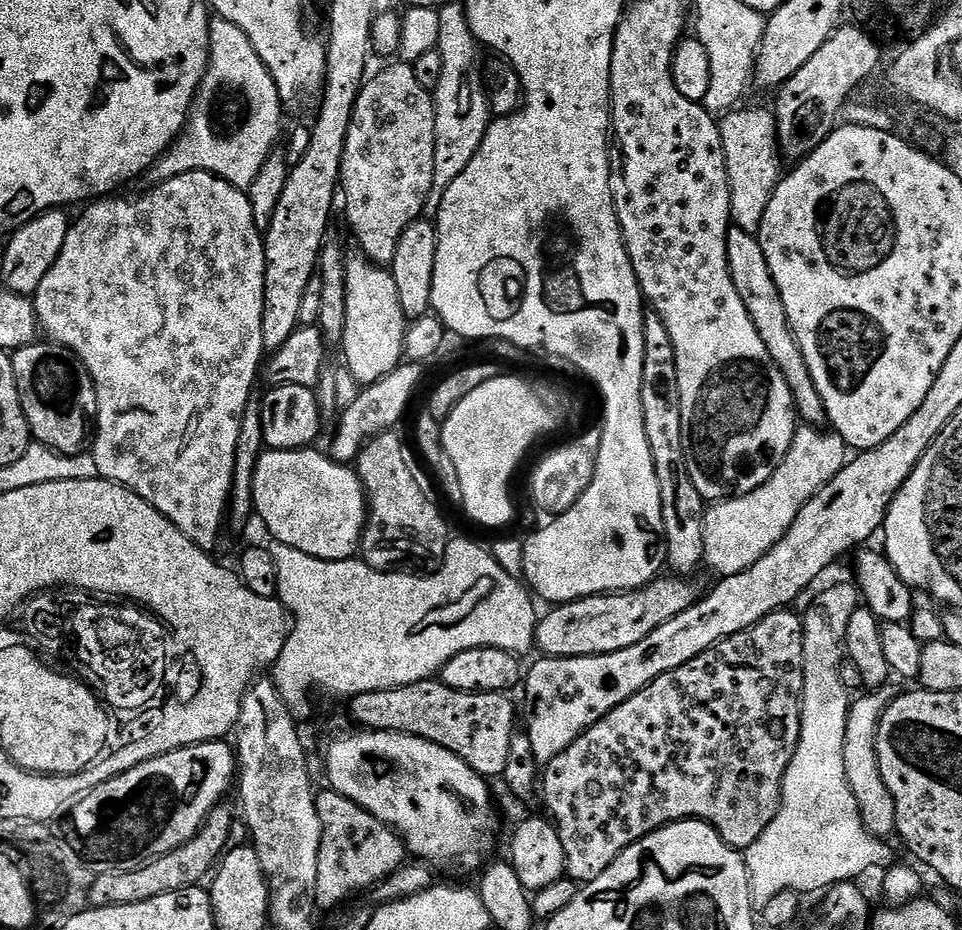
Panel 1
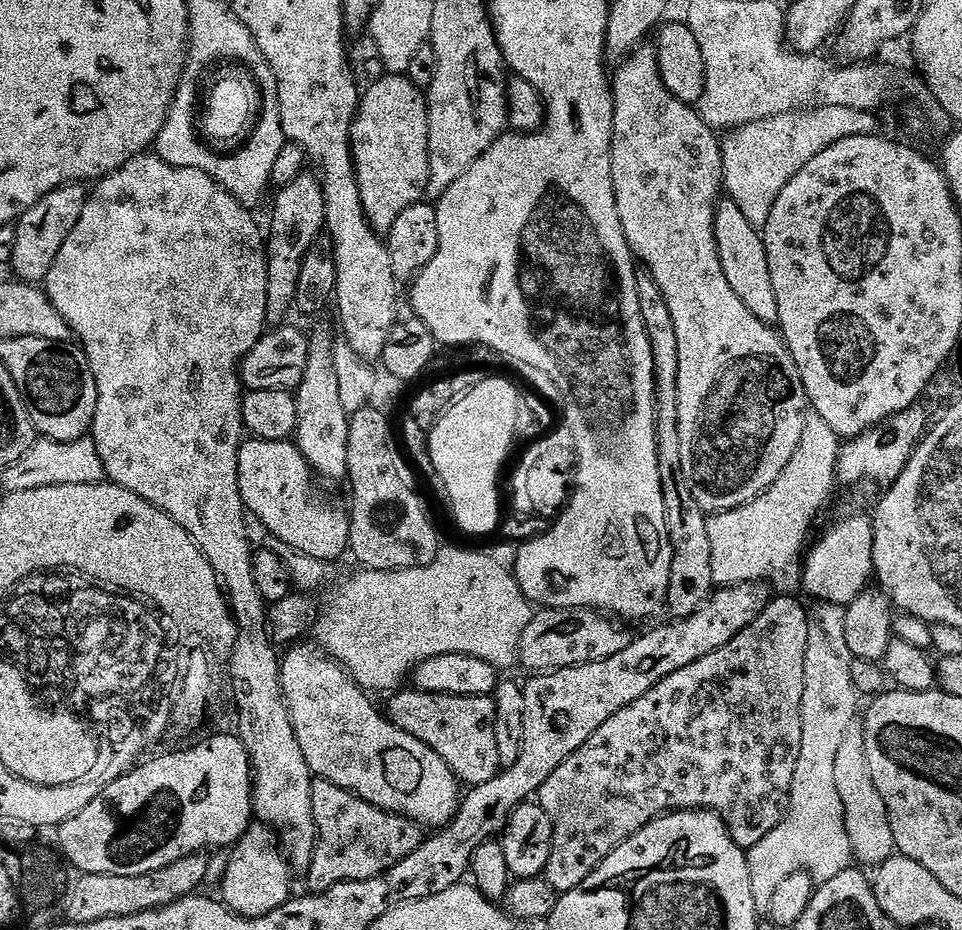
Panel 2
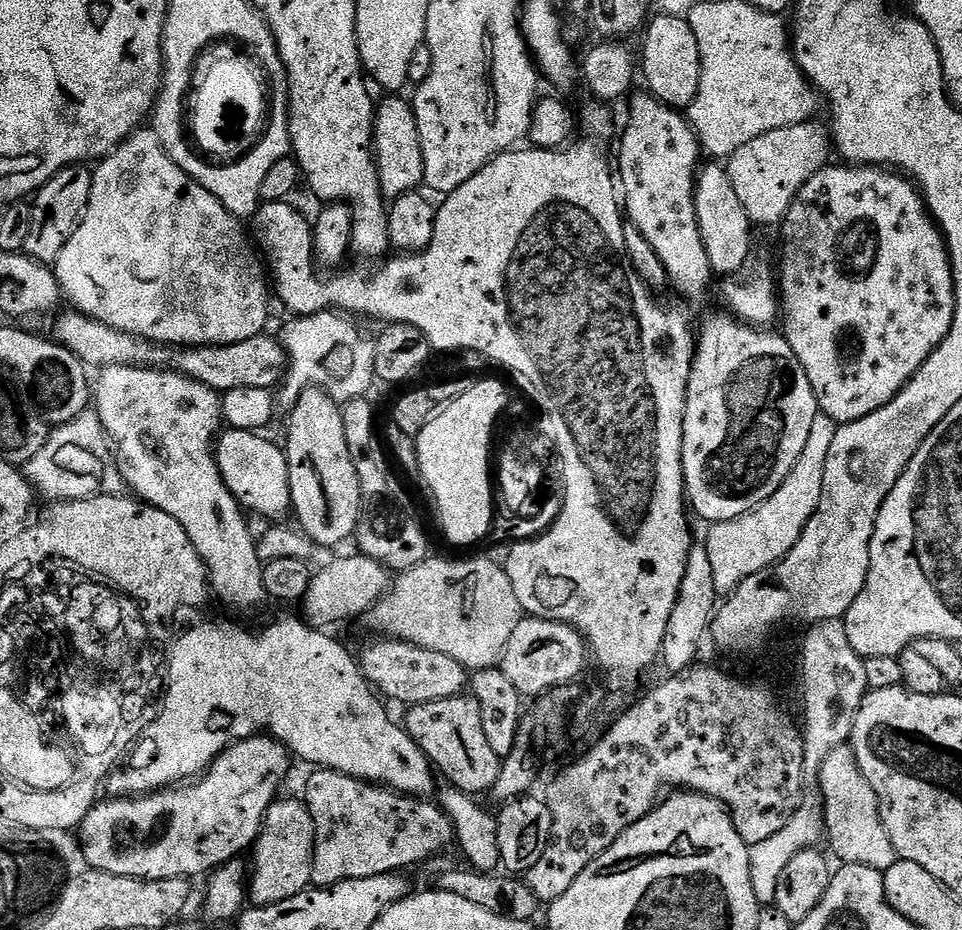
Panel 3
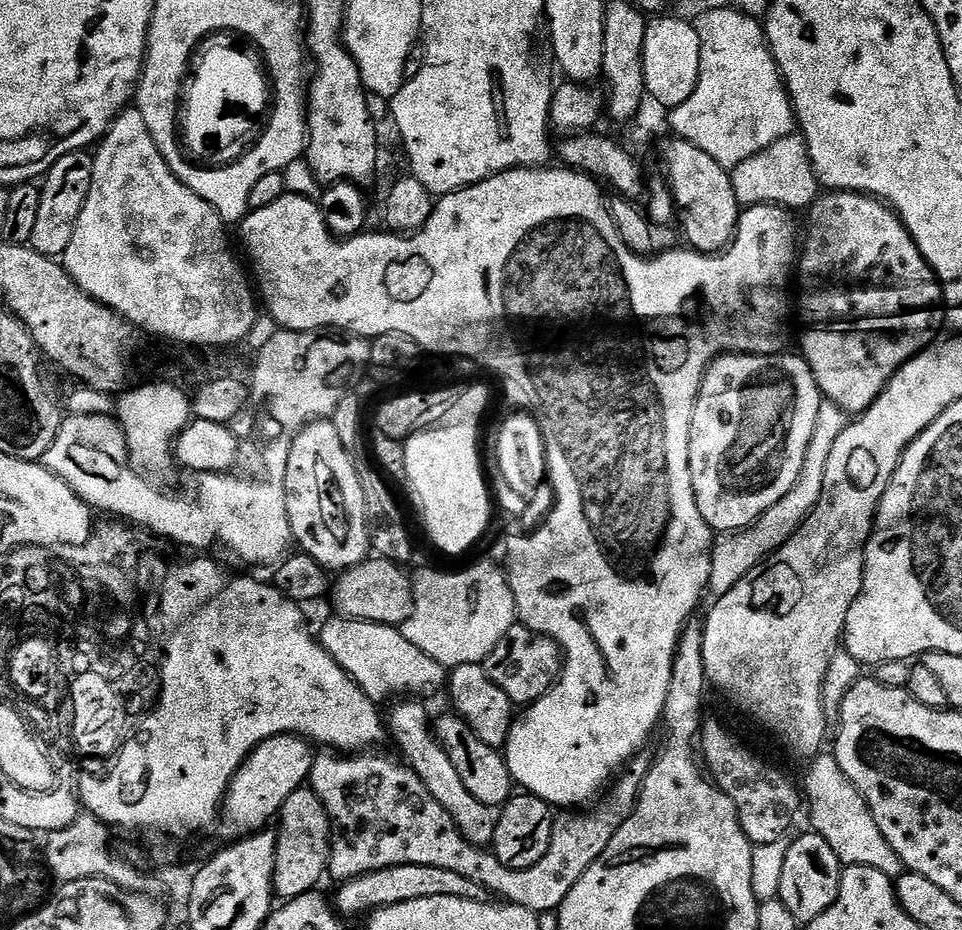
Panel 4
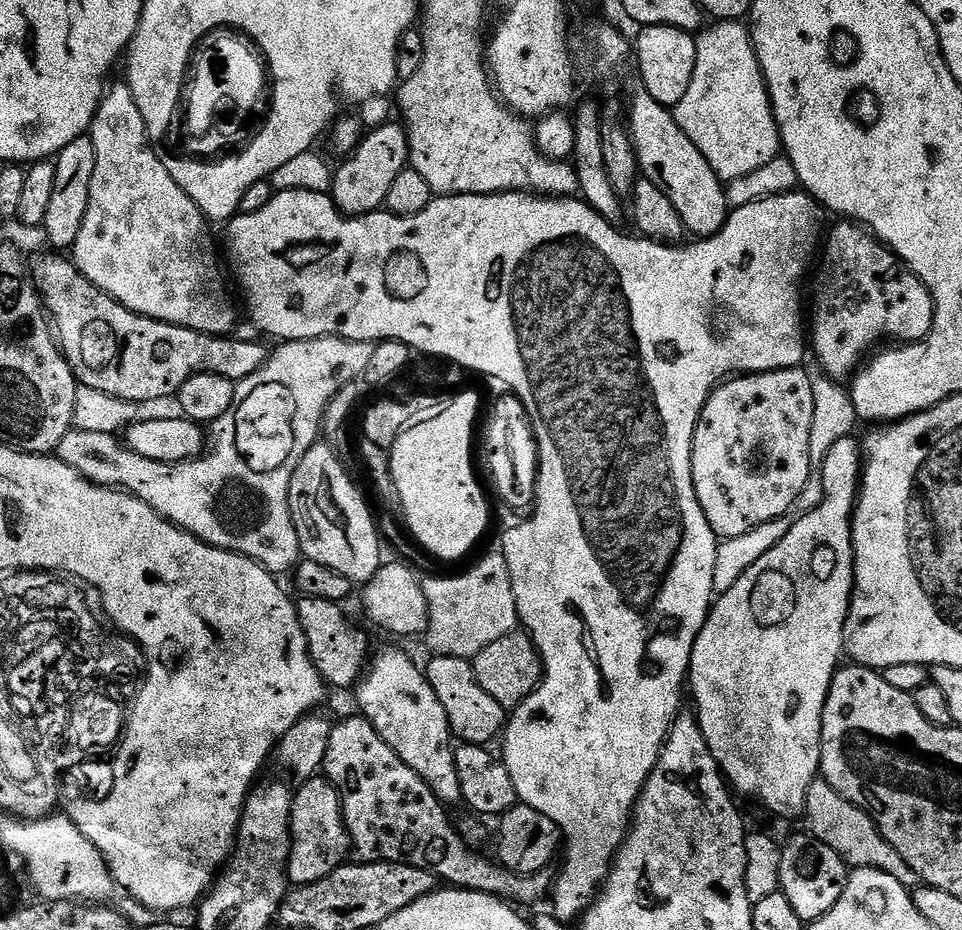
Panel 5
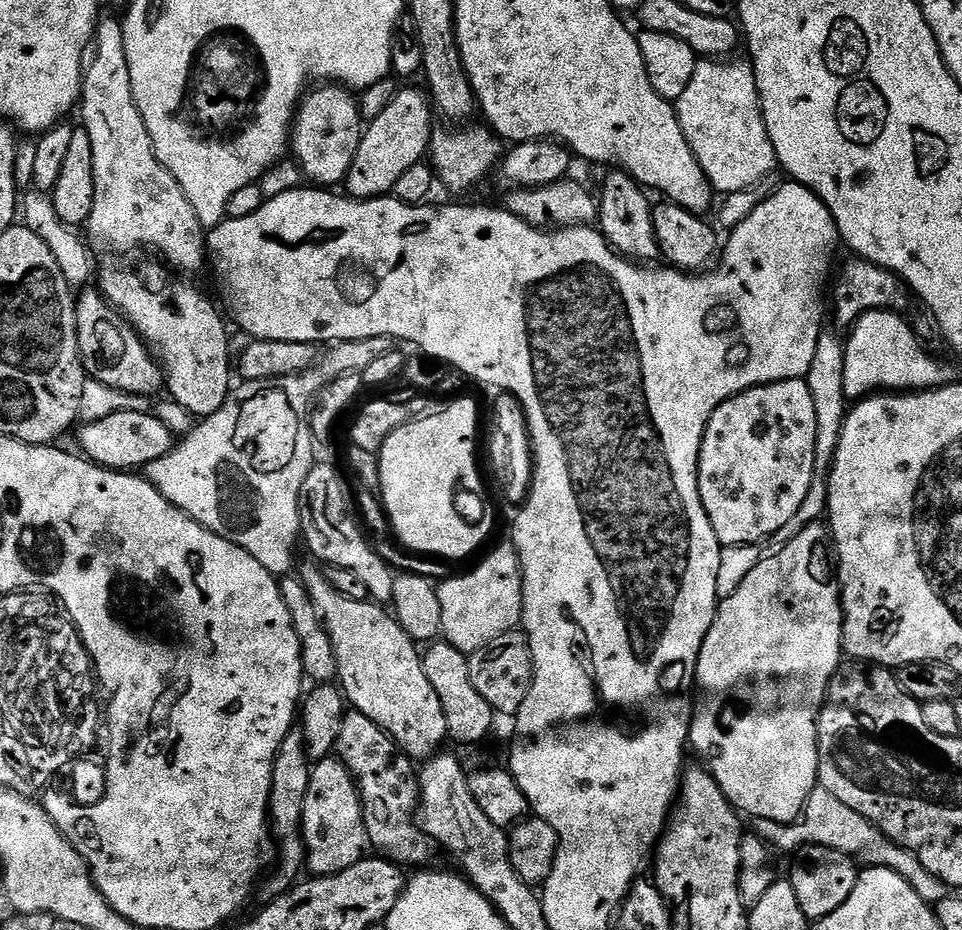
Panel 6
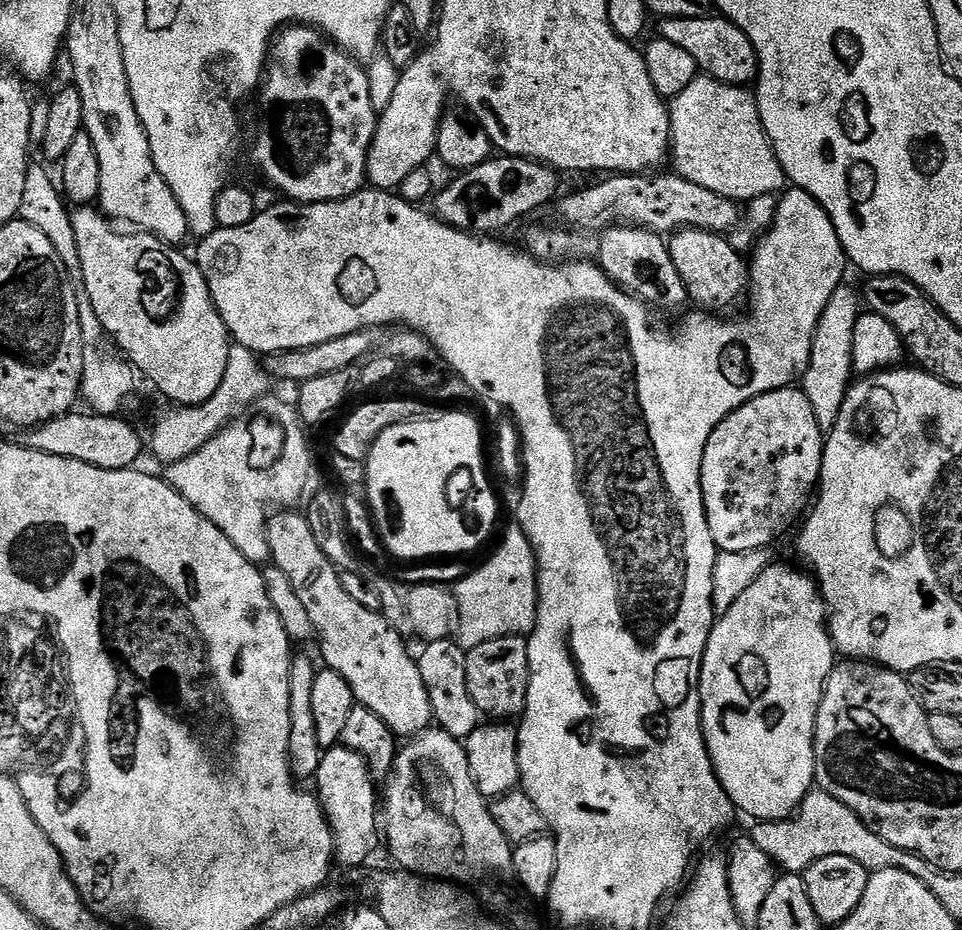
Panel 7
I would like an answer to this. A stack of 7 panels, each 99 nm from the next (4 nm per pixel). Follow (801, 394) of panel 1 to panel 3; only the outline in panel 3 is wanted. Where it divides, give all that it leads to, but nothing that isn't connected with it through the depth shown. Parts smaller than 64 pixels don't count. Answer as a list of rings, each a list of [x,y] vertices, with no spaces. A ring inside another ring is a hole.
[[[708,163],[699,169],[696,178],[698,234],[702,236],[702,246],[706,246],[706,258],[710,258],[713,273],[720,278],[732,278],[745,271],[744,263],[752,252],[754,225],[730,182],[727,167]]]

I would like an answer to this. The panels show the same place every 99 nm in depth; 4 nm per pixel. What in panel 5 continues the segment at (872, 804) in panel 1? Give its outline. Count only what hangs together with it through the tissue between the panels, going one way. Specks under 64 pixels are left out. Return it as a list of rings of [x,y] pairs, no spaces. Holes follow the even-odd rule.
[[[818,778],[808,788],[808,803],[806,805],[806,817],[808,816],[807,831],[815,836],[817,840],[826,842],[830,850],[834,850],[844,859],[845,864],[852,868],[873,868],[882,870],[890,874],[890,878],[898,878],[902,886],[909,890],[921,887],[921,880],[910,866],[906,866],[902,854],[886,842],[886,838],[878,830],[878,826],[873,822],[867,811],[858,806],[854,806],[838,790],[831,788],[827,782]]]

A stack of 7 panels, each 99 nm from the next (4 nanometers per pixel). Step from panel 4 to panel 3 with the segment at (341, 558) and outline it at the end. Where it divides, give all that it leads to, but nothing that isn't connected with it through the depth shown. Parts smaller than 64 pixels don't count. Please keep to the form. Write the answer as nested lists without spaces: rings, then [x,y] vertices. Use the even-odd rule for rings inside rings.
[[[309,390],[298,398],[298,402],[287,413],[288,416],[288,444],[286,443],[286,455],[288,458],[288,485],[290,486],[290,498],[292,499],[292,512],[296,520],[300,523],[300,528],[316,544],[321,544],[324,548],[336,548],[339,544],[351,541],[356,534],[356,527],[360,525],[360,483],[358,474],[354,470],[354,462],[350,458],[350,446],[346,446],[346,426],[342,426],[344,417],[341,405],[334,398],[330,398],[327,392],[319,390]]]

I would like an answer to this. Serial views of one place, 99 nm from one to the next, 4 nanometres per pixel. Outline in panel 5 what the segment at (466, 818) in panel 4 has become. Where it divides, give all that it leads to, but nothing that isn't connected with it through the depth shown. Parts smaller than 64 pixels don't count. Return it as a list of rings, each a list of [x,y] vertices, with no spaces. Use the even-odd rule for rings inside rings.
[[[384,648],[377,656],[375,653],[371,657],[362,679],[355,685],[355,692],[356,704],[360,707],[357,708],[359,715],[367,718],[374,726],[374,730],[382,734],[382,742],[386,742],[390,750],[394,750],[394,754],[398,754],[398,758],[402,758],[402,762],[406,762],[406,766],[410,766],[410,770],[414,770],[414,774],[418,774],[422,782],[430,786],[430,790],[444,805],[453,806],[452,804],[456,803],[459,805],[464,795],[458,782],[452,727],[446,718],[446,710],[442,702],[438,702],[438,694],[434,694],[421,665],[419,668],[400,648]]]

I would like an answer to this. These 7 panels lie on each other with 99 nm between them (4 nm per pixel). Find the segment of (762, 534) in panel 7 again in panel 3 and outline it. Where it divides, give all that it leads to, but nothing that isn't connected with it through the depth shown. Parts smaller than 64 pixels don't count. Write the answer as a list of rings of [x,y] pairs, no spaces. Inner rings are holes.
[[[731,314],[724,316],[712,316],[701,328],[698,328],[698,339],[696,342],[696,356],[692,359],[692,369],[690,370],[690,382],[686,390],[686,410],[684,411],[684,437],[682,438],[682,470],[684,471],[684,490],[687,503],[691,511],[696,512],[702,519],[708,520],[712,524],[717,524],[730,518],[738,518],[750,510],[754,510],[782,482],[786,482],[786,474],[794,470],[794,462],[802,458],[802,450],[806,450],[806,442],[810,438],[810,429],[814,423],[814,418],[820,412],[820,407],[816,401],[814,390],[810,386],[810,378],[806,378],[806,370],[802,370],[802,362],[794,354],[794,350],[788,345],[783,335],[772,333],[772,330],[761,330],[759,327],[743,323]]]

